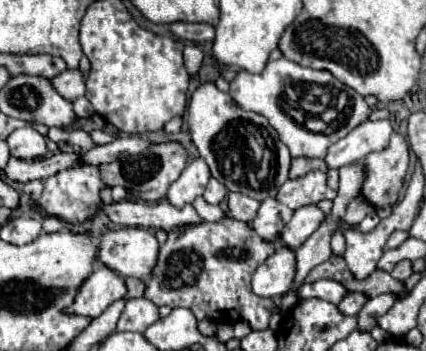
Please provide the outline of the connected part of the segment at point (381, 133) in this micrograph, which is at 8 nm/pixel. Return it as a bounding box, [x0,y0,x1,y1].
[326,121,392,169]

